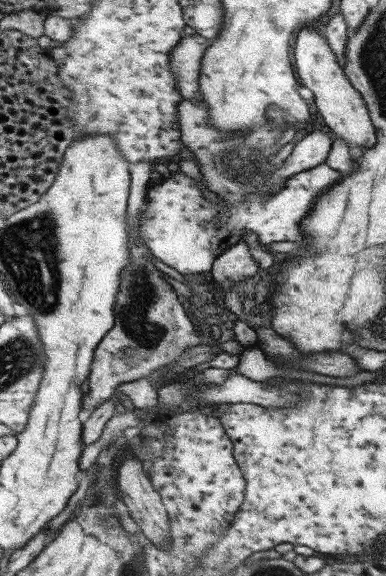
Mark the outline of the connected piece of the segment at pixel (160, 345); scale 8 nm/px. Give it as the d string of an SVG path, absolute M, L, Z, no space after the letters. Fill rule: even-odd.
M141 212L136 214L132 226L128 225L128 249L130 262L128 267L120 272L120 284L116 293L113 315L116 323L104 335L96 347L95 365L88 379L88 395L84 397L84 408L91 413L102 402L112 397L121 383L146 378L154 370L174 362L182 355L188 345L203 343L194 331L190 317L178 301L172 285L164 281L164 273L158 271L152 263L150 248L146 247L143 239L138 237ZM128 348L133 355L128 355Z

